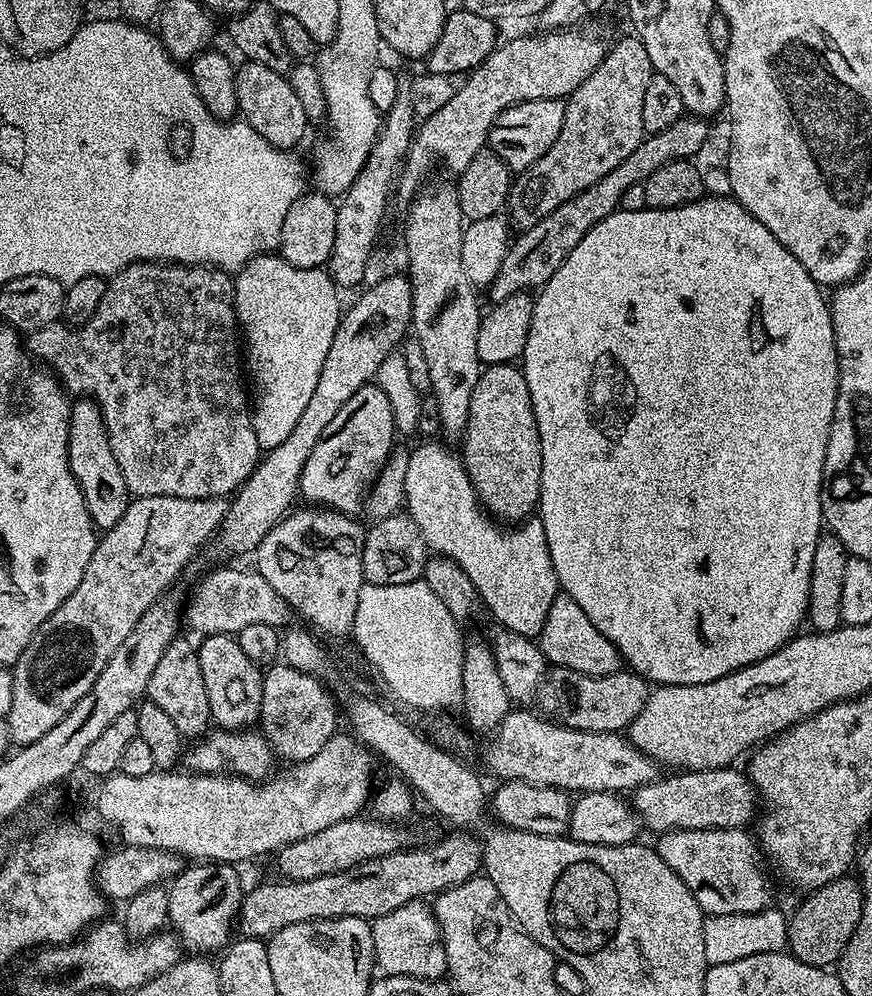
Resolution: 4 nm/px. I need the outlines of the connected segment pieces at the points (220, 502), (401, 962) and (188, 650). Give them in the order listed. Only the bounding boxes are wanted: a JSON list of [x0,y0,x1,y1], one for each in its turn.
[[6,496,228,746],[371,902,448,980],[146,638,213,738]]

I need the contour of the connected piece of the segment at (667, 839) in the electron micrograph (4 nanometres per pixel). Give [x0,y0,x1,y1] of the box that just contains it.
[656,828,772,917]

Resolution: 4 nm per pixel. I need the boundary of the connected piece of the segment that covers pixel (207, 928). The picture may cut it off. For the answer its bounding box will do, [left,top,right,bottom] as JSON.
[168,862,242,953]

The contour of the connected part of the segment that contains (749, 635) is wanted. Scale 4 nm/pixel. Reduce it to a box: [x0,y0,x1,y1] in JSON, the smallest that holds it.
[522,196,838,685]

